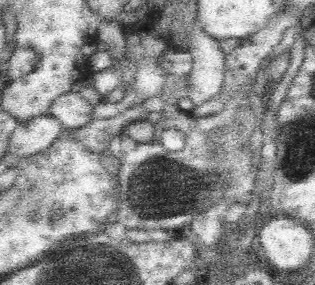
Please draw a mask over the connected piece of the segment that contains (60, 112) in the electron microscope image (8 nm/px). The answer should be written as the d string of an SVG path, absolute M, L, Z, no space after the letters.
M67 92L55 100L50 116L53 116L63 129L77 129L86 126L92 119L94 106L81 94Z

